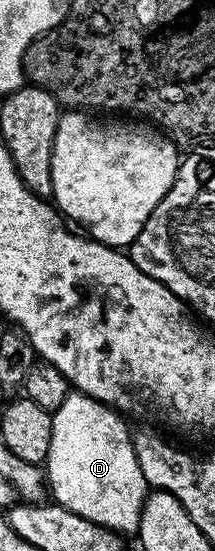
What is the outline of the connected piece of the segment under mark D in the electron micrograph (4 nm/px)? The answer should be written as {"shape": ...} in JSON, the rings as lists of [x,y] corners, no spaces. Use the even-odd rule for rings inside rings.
{"shape":[[[71,391],[64,402],[52,413],[52,442],[48,446],[44,476],[48,481],[48,492],[63,508],[88,518],[119,534],[137,533],[141,518],[142,504],[148,495],[148,485],[142,473],[142,463],[134,449],[131,429],[126,429],[123,417],[111,405],[102,404],[96,398],[83,392]]]}

